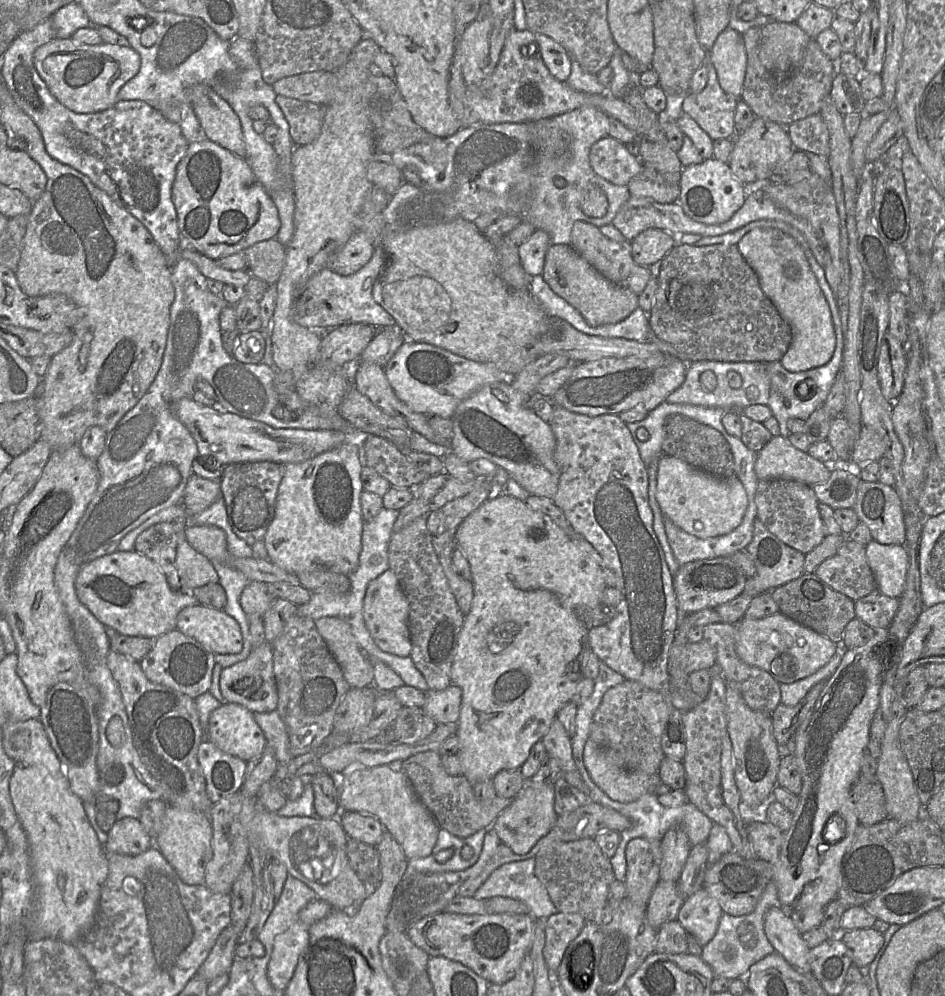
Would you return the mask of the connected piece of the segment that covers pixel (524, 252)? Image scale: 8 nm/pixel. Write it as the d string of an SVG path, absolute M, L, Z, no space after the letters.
M536 229L526 241L518 246L521 264L528 275L542 275L545 255L551 244L549 234Z

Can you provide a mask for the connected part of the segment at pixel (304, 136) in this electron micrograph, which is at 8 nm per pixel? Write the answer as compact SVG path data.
M281 95L275 101L289 124L296 146L312 143L320 135L326 106Z

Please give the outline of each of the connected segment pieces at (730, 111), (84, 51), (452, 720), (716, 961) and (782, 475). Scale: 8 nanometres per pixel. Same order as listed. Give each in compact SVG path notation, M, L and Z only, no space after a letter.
M707 59L704 63L708 71L705 88L699 93L687 93L682 111L690 116L709 137L715 141L733 140L736 136L734 117L737 98L720 87L716 70Z
M53 38L34 51L33 62L51 94L62 105L76 113L92 113L106 110L119 101L117 95L120 88L139 72L141 58L130 46L108 43L88 45L76 43L71 38Z
M452 683L441 691L428 690L423 709L437 724L457 724L461 701L461 688Z
M773 880L766 885L755 909L746 915L722 914L712 940L703 946L701 958L712 968L715 977L727 979L745 978L749 968L767 955L775 952L765 933L765 915L772 907L781 907L778 891Z
M772 436L758 452L754 470L758 480L787 479L815 486L826 482L833 469L807 452L796 449L783 436Z

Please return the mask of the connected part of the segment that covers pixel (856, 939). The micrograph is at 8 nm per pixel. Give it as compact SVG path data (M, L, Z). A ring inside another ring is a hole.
M873 927L841 931L838 936L857 967L869 966L884 942L883 934Z

